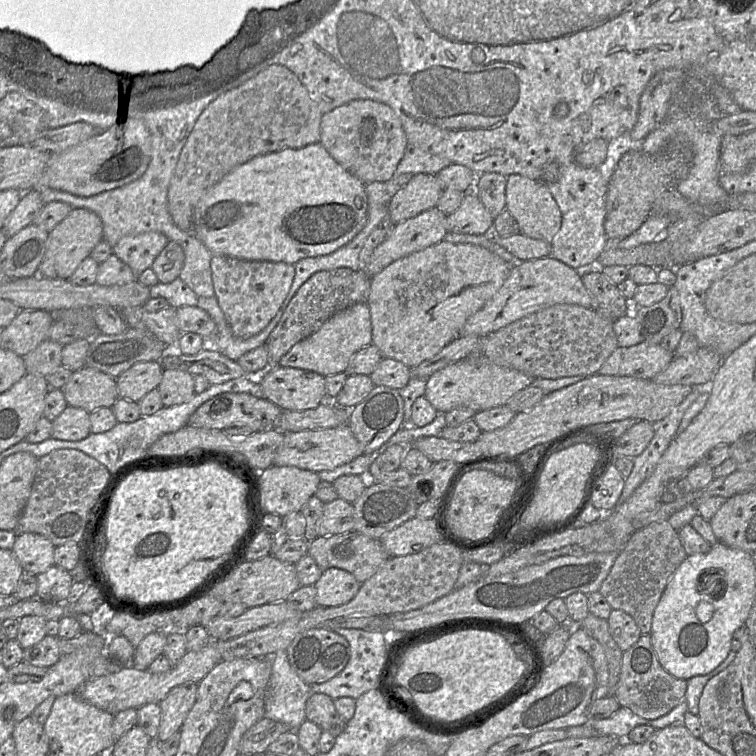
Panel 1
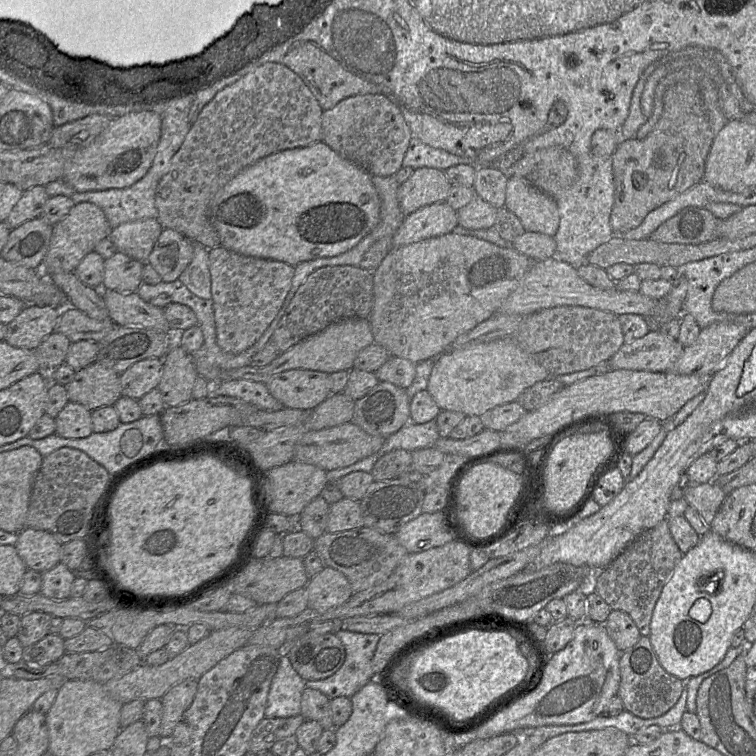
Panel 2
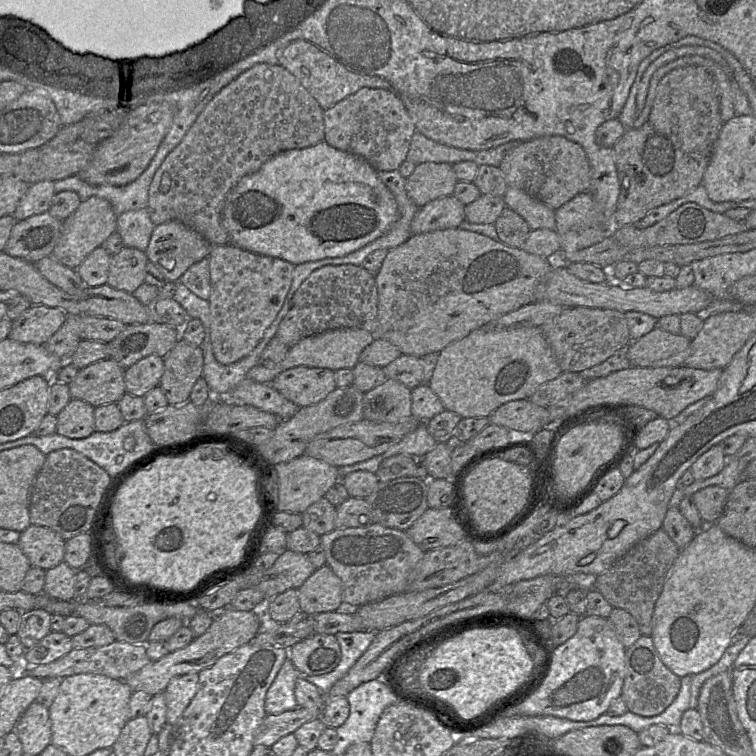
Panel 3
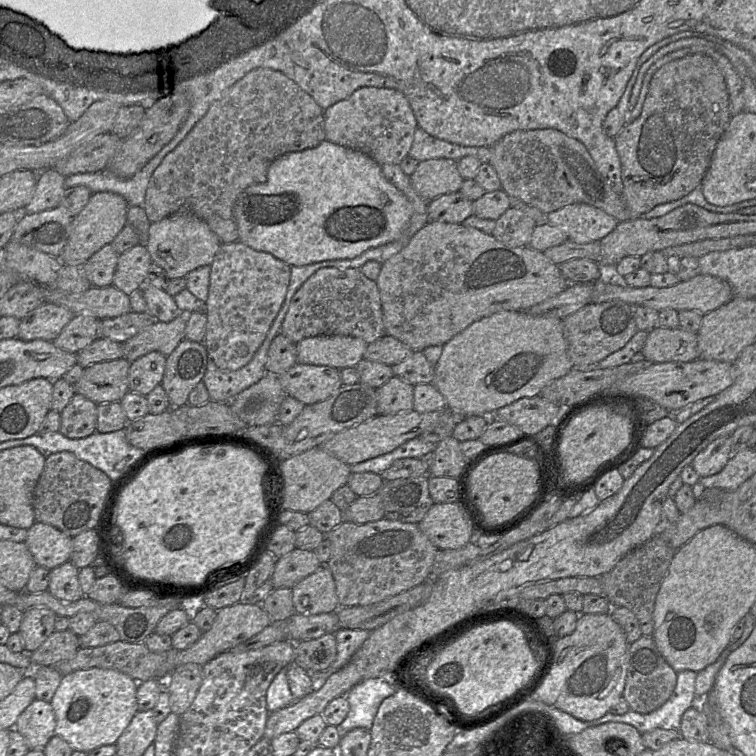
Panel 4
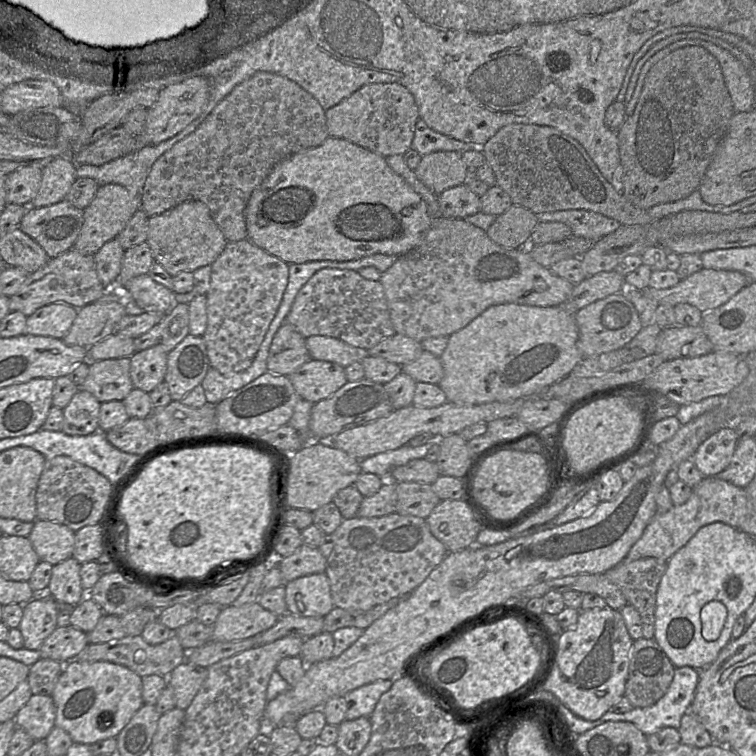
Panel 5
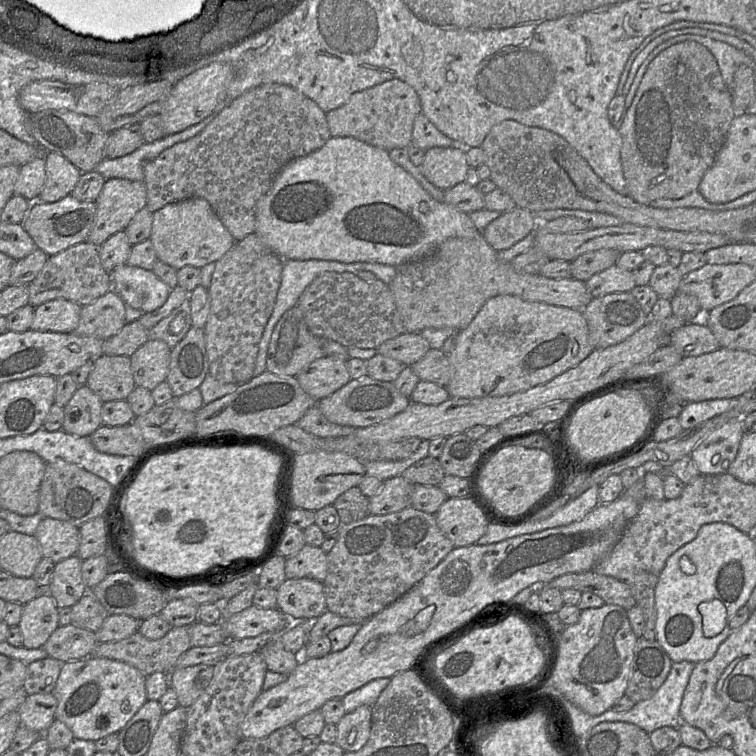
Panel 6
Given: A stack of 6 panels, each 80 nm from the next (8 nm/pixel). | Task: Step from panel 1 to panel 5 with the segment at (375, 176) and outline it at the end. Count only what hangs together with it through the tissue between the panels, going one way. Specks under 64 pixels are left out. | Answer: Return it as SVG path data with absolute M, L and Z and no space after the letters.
M399 83L370 84L325 111L328 135L352 142L383 157L404 155L411 149L419 109L411 92Z

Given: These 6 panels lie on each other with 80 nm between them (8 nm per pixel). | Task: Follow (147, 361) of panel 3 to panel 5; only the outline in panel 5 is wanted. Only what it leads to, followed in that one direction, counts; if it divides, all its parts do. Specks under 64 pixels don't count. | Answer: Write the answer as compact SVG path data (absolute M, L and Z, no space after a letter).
M156 345L130 356L130 377L134 388L150 393L164 382L167 372L168 352Z

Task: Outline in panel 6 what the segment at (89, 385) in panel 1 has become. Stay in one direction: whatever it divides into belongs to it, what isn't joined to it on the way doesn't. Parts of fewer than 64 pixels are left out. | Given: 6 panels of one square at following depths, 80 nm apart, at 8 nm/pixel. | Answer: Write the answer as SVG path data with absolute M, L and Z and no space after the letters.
M102 354L93 360L86 385L104 402L126 400L136 387L130 357Z

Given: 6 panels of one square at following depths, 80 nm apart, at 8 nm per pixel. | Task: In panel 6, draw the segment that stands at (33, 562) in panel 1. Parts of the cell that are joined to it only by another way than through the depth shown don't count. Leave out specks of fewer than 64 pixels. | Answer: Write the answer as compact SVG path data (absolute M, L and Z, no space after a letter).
M44 518L34 536L41 546L43 557L55 564L77 555L80 545L79 527L70 522Z

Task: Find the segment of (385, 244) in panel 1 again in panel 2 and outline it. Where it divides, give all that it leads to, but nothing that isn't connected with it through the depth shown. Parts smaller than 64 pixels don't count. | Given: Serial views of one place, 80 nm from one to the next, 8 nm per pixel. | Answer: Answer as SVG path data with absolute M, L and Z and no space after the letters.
M446 201L424 206L406 215L391 237L391 246L400 247L450 233L458 225L457 211Z

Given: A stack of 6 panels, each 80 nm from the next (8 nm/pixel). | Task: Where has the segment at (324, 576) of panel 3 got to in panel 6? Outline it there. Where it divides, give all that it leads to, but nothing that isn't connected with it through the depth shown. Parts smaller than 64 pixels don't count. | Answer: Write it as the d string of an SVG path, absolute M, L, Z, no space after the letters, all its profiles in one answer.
M287 578L277 588L277 607L289 622L314 621L326 611L323 582Z

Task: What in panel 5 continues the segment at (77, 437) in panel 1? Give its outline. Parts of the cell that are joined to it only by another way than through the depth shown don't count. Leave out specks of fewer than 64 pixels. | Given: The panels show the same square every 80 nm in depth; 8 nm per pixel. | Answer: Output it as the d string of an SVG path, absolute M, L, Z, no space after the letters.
M80 389L63 409L62 431L73 436L90 435L99 430L101 403L88 391Z

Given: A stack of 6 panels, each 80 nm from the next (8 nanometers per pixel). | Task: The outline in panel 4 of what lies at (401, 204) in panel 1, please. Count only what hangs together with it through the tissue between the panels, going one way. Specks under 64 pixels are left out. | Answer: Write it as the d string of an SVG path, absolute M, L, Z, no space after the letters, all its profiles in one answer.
M430 159L418 163L410 181L417 195L430 202L444 194L458 192L464 179L458 171L457 161Z

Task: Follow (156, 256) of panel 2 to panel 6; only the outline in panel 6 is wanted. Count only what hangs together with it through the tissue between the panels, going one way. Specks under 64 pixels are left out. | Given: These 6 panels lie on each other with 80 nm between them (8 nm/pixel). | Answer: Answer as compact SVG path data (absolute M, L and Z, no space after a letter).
M199 197L169 203L154 212L150 239L158 260L176 270L184 266L202 268L215 263L236 243L209 202Z

